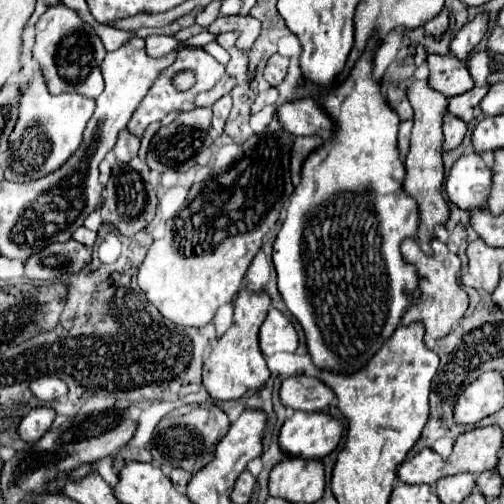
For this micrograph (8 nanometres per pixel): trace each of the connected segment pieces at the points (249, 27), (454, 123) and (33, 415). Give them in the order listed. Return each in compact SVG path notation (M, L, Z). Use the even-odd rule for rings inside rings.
M242 15L218 17L210 27L206 27L206 31L214 33L214 35L224 33L224 31L238 31L240 37L236 41L236 47L242 51L248 51L260 33L260 21L256 21L250 15L246 15L246 17L242 17Z
M446 115L444 117L444 151L456 149L462 143L464 133L466 133L466 123L452 115Z
M50 407L30 409L30 411L24 415L24 419L20 421L18 433L20 433L20 437L22 437L26 443L38 441L44 433L48 433L48 429L52 427L54 419L56 419L56 411L50 409Z

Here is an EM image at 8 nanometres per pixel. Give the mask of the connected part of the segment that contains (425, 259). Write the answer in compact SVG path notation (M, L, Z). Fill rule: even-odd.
M408 237L402 243L402 255L406 263L412 263L418 271L418 291L420 291L420 299L414 301L414 305L410 305L402 315L402 325L410 325L416 319L424 321L426 327L426 341L436 341L442 339L450 327L462 319L462 315L468 309L468 295L462 291L462 287L458 285L458 271L460 271L460 259L458 255L454 255L446 243L432 239L432 255L426 255L414 237ZM464 299L466 299L466 307L464 307Z

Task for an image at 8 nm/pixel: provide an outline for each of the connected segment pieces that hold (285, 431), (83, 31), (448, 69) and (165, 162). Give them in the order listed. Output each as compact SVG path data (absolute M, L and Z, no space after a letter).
M296 411L280 429L280 447L294 457L322 459L332 453L344 435L342 421L328 413Z
M64 3L54 5L38 19L34 59L38 61L44 73L50 93L76 91L96 99L104 89L104 81L100 75L100 63L104 55L106 49L96 31L88 23L84 23L84 19L80 19L80 15L74 9L68 9Z
M432 55L428 57L430 67L430 85L444 93L446 97L454 97L466 93L474 87L474 81L462 61L452 59L450 55Z
M196 107L192 111L180 113L170 125L160 127L160 131L152 137L150 149L146 155L146 163L154 171L166 171L174 167L182 167L188 159L192 159L206 143L208 129L210 129L210 119L212 119L212 109L208 107Z

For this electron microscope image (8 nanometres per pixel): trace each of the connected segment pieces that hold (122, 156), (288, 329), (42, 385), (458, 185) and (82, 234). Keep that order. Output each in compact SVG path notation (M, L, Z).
M124 127L118 135L118 143L114 147L114 153L116 153L116 159L118 161L130 161L136 153L138 153L138 147L140 147L140 139L136 135L132 135L128 131L128 127Z
M270 309L266 321L260 327L260 349L262 353L274 355L278 351L288 351L294 353L298 347L298 333L294 329L294 325L278 311L278 309Z
M40 377L40 379L32 381L30 389L40 401L54 401L54 399L60 399L68 393L66 383L58 377Z
M478 153L462 155L446 181L446 197L462 211L482 209L492 187L492 173Z
M80 227L80 229L74 231L72 239L76 239L78 243L82 243L82 245L86 245L86 247L92 247L94 241L96 241L96 231L90 231L90 229L86 229L86 227Z

